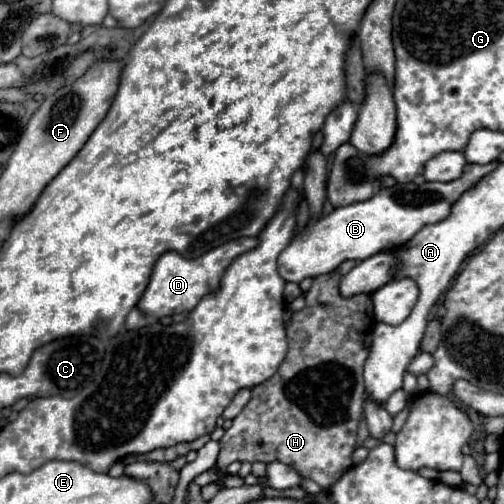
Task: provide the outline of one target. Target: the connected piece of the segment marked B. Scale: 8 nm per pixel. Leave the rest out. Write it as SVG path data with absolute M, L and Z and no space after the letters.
M498 162L480 166L466 164L460 178L452 182L424 182L424 184L396 184L392 188L378 190L372 198L356 202L344 208L336 208L332 214L322 216L318 222L310 222L306 230L294 236L292 244L278 258L278 272L286 282L302 282L304 278L316 278L336 270L346 260L366 260L382 250L392 250L412 240L424 226L442 222L450 216L452 204L470 188L474 188Z

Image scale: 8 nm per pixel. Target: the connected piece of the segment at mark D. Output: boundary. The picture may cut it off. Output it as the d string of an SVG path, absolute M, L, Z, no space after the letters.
M242 238L242 240L230 240L194 260L186 260L176 252L162 254L154 266L150 284L148 284L146 292L142 294L138 308L144 314L154 314L158 318L170 316L170 314L180 314L180 312L192 312L204 296L218 292L220 280L222 280L220 276L222 276L222 272L226 272L226 268L232 264L232 260L238 258L242 252L250 252L250 248L256 248L256 246L258 246L258 238Z

